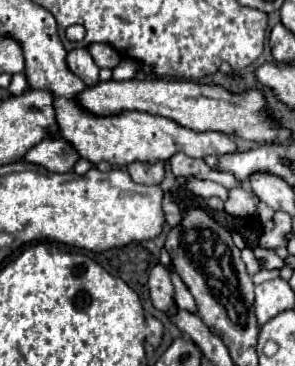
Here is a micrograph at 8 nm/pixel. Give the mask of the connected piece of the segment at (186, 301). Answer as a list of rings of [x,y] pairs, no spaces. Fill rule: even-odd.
[[[172,268],[172,284],[174,284],[174,300],[176,300],[178,308],[196,314],[196,312],[198,312],[198,310],[196,310],[196,302],[194,302],[192,294],[188,292],[188,288],[184,286],[184,282],[180,280],[180,276],[176,274],[174,268]]]

